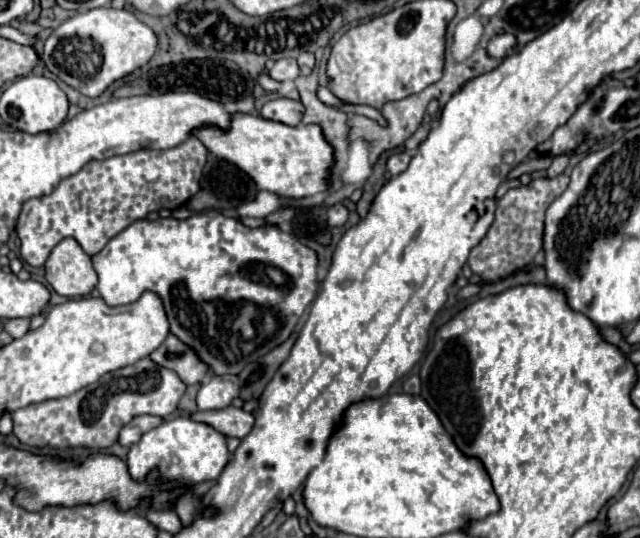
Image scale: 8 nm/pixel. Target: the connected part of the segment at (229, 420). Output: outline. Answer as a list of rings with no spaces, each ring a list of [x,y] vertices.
[[[228,406],[222,410],[212,410],[212,412],[194,412],[192,419],[214,426],[228,438],[232,438],[232,436],[244,438],[254,426],[254,414],[246,412],[242,408],[234,408],[234,406]]]

